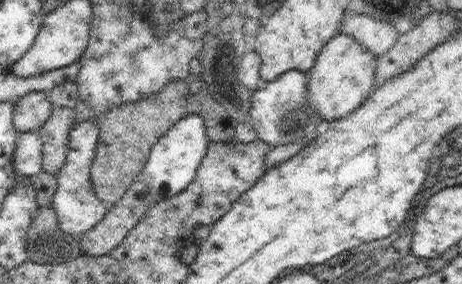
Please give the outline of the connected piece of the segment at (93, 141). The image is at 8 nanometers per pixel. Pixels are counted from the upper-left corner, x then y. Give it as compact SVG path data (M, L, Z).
M91 119L76 124L70 131L66 163L57 176L57 190L52 201L57 213L58 228L70 237L83 234L96 227L109 210L109 205L97 198L91 182L90 167L99 143L100 129L98 123Z

